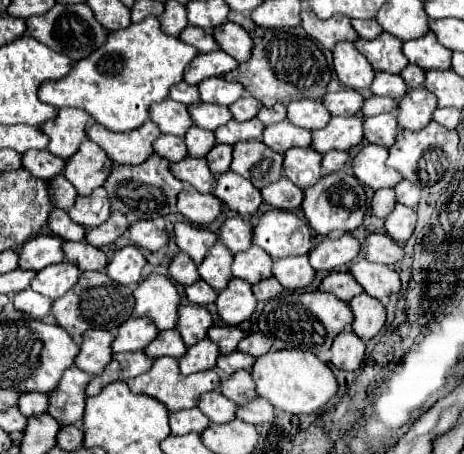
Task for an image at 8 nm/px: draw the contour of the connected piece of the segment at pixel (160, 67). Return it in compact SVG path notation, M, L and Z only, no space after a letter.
M145 17L141 23L133 23L127 29L109 31L107 43L99 51L91 53L87 59L77 61L71 69L71 75L55 83L43 83L43 87L39 87L39 99L57 109L61 107L85 109L89 115L93 115L97 123L101 123L111 131L133 131L147 121L151 103L163 101L169 95L171 85L183 81L183 71L197 53L199 51L193 45L187 45L177 37L165 35L161 31L161 23L157 17Z

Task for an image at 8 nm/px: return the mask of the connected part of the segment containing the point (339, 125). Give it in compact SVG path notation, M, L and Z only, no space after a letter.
M333 117L325 129L313 131L313 149L319 153L327 151L349 151L363 143L363 117Z

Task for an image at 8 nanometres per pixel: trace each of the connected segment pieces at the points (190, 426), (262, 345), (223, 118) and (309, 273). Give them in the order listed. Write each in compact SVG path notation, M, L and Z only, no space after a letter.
M195 407L195 409L171 413L169 423L171 423L171 433L175 433L175 435L185 435L191 431L203 433L209 427L209 417Z
M249 333L247 339L243 339L243 343L239 343L239 351L243 353L249 353L249 355L255 355L255 357L261 357L265 353L269 353L271 349L271 339L263 333Z
M193 103L193 105L189 105L189 111L191 111L193 123L197 127L209 129L209 131L215 131L217 127L225 125L233 117L227 107L211 105L211 103Z
M307 255L299 259L279 259L273 263L273 275L289 291L301 291L315 281L315 269L309 265Z

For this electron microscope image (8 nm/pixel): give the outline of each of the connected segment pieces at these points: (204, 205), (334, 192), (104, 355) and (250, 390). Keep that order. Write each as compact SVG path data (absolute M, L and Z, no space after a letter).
M193 187L181 191L177 209L195 225L207 225L223 213L223 203L215 195L203 195Z
M341 169L335 175L325 175L315 183L313 187L305 189L303 199L303 213L307 213L307 221L313 231L319 235L341 235L347 231L353 231L363 225L365 213L371 209L369 195L365 191L365 185L357 181L351 169Z
M91 329L87 335L83 335L81 353L75 359L75 365L89 375L101 375L105 367L113 359L111 343L115 341L115 333L109 333L105 329Z
M239 371L239 375L223 377L223 385L219 387L219 391L239 405L247 405L249 401L259 397L251 371Z

